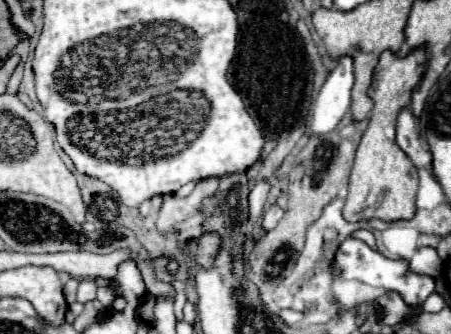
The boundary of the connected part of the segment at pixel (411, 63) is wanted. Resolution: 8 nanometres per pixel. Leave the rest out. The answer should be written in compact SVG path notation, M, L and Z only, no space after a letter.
M417 47L401 55L393 51L381 53L379 65L375 67L375 75L373 75L373 85L369 89L369 97L375 103L371 111L373 115L357 147L357 155L349 179L349 193L343 207L345 221L355 223L361 221L363 217L397 221L397 219L411 219L415 215L419 173L417 167L413 167L411 159L401 151L401 147L397 147L395 129L397 129L397 115L409 107L411 91L421 81L425 63L427 63L425 47Z

